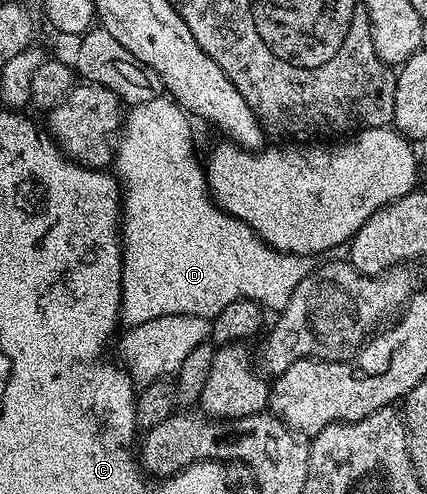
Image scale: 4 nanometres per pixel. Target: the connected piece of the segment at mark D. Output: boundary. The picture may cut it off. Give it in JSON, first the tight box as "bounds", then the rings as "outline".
{"bounds":[114,97,310,328],"outline":[[[171,97],[155,98],[127,111],[114,146],[114,177],[122,191],[120,316],[132,328],[144,326],[146,320],[181,315],[211,320],[226,304],[241,300],[257,302],[268,312],[279,312],[286,308],[294,288],[298,288],[310,269],[307,257],[284,254],[266,245],[248,225],[231,218],[212,201],[205,171],[201,163],[200,166],[196,163],[196,154],[192,151],[188,121],[189,115]]]}

